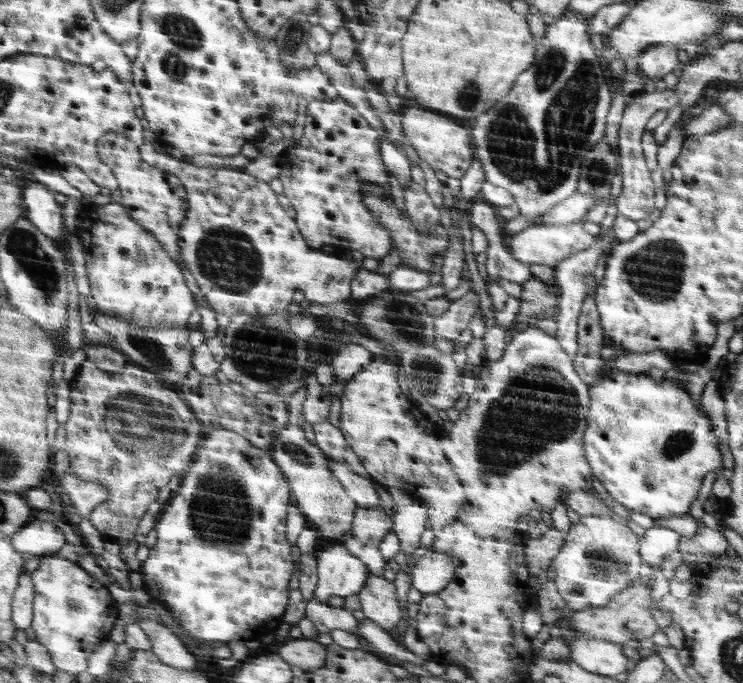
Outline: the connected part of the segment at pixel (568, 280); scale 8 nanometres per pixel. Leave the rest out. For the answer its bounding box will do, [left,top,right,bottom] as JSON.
[554,229,615,356]

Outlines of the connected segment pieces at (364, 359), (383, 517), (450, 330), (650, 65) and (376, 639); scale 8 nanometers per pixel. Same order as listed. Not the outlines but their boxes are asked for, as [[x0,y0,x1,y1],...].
[[329,342,372,384],[350,506,393,546],[433,284,480,344],[637,44,682,79],[359,618,426,666]]

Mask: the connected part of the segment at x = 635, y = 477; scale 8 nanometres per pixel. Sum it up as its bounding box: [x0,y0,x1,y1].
[584,371,723,519]

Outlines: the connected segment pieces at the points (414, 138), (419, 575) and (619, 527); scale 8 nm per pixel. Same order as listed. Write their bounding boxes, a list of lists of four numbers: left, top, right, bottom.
[[401,102,474,179],[411,550,457,594],[551,515,643,611]]

